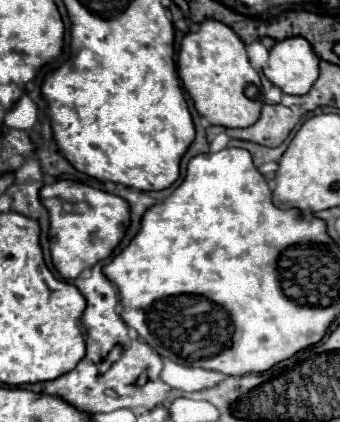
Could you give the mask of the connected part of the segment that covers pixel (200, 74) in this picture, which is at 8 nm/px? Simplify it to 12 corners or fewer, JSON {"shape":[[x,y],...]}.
{"shape":[[219,20],[185,34],[177,68],[209,124],[263,106],[245,44]]}

